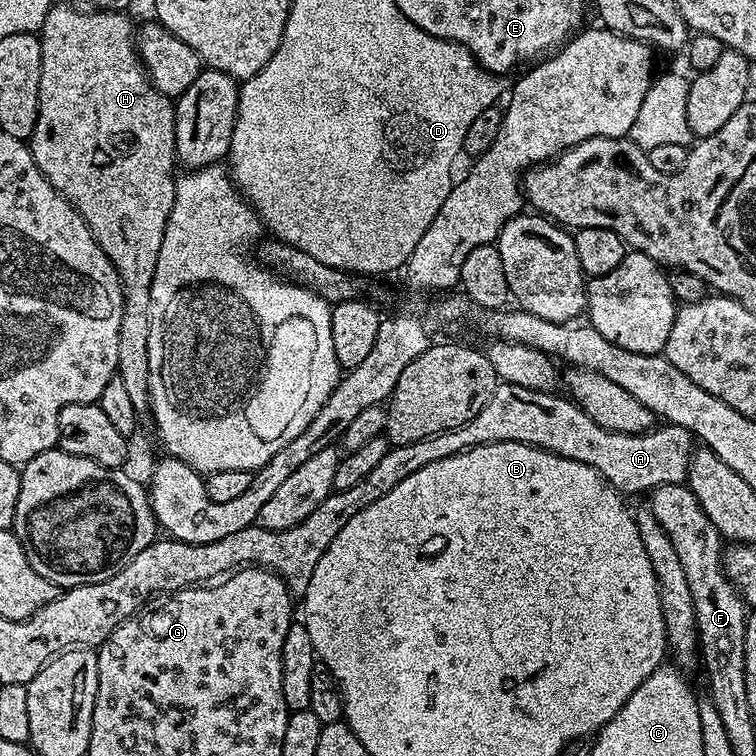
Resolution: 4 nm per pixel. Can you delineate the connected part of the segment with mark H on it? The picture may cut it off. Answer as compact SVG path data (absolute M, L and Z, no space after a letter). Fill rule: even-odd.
M60 2L53 3L52 9L46 14L44 24L40 27L39 37L40 45L42 46L42 74L38 78L38 118L36 119L36 125L32 131L30 137L30 147L32 149L32 157L34 162L38 166L38 170L42 170L42 174L50 182L50 186L54 186L54 190L58 190L66 197L72 205L76 207L76 212L86 222L86 226L90 230L90 234L98 242L98 246L102 246L102 250L106 254L106 258L110 258L110 262L116 268L120 274L120 282L124 285L124 305L122 306L122 323L118 325L118 366L116 371L118 378L126 386L126 391L130 394L130 399L136 411L137 417L144 418L149 415L152 399L148 391L150 390L150 290L152 289L152 279L156 273L156 267L158 266L158 258L160 257L160 251L162 250L162 238L164 237L164 231L166 230L166 222L170 218L170 210L174 206L174 198L176 197L176 181L177 177L172 176L172 167L177 167L178 161L176 159L176 139L174 138L174 122L176 121L176 105L173 97L167 96L159 92L151 80L148 79L143 67L140 63L140 53L136 50L136 42L134 39L134 24L132 28L132 20L128 17L129 13L124 10L91 10L87 12L84 8L75 8L72 4L60 4Z

